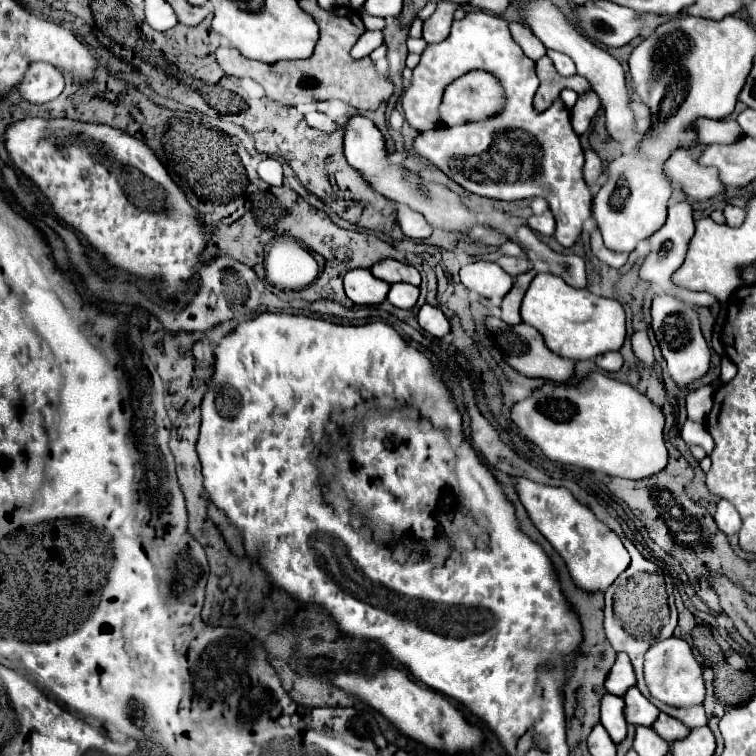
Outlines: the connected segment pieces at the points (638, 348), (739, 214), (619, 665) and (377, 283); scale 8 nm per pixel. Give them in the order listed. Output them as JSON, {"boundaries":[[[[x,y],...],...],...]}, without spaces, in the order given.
{"boundaries":[[[[646,330],[634,332],[634,336],[632,336],[632,348],[634,348],[634,354],[636,354],[644,364],[654,366],[652,344],[650,344],[650,338],[648,338],[648,332],[646,332]]],[[[728,204],[728,206],[724,208],[724,216],[726,216],[726,224],[736,228],[736,226],[742,226],[742,222],[744,222],[744,218],[746,218],[746,212],[744,212],[742,208],[738,208],[738,206]]],[[[622,652],[622,654],[618,654],[618,658],[606,678],[606,690],[614,696],[624,696],[626,690],[634,684],[636,684],[636,676],[632,670],[630,658],[628,658],[628,654]]],[[[358,268],[358,270],[346,272],[344,290],[346,290],[346,296],[354,304],[372,306],[372,304],[380,304],[386,300],[390,284],[382,282],[380,278],[374,278],[368,268]]]]}

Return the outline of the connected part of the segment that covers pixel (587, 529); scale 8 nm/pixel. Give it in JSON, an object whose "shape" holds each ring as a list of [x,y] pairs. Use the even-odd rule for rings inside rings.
{"shape":[[[518,478],[516,488],[520,502],[528,510],[534,526],[564,558],[576,586],[586,592],[604,592],[628,568],[630,554],[624,548],[622,540],[604,522],[600,522],[588,506],[580,504],[568,488],[546,486],[528,478]]]}

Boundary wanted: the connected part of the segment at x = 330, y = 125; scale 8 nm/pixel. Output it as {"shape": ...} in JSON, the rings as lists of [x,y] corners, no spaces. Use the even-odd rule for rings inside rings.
{"shape":[[[310,112],[310,114],[306,114],[306,122],[308,122],[312,128],[318,128],[320,132],[326,132],[326,134],[332,134],[332,132],[338,130],[336,122],[330,120],[330,118],[328,118],[326,114],[322,114],[322,112]]]}

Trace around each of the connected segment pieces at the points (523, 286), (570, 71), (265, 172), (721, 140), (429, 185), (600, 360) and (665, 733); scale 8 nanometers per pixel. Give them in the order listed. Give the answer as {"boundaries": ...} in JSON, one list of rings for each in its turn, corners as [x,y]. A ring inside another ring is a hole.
{"boundaries":[[[[532,272],[516,276],[512,290],[504,296],[504,302],[502,302],[502,320],[506,324],[510,324],[510,326],[516,326],[516,324],[522,322],[522,318],[520,318],[520,302],[524,298],[526,290],[528,290],[530,280],[532,280]]],[[[548,50],[548,56],[552,58],[556,70],[558,70],[562,76],[574,76],[574,74],[576,74],[576,66],[574,66],[572,58],[566,58],[566,54],[558,54],[556,50]]],[[[264,158],[258,164],[258,174],[272,186],[282,186],[282,164],[276,158]]],[[[702,118],[694,122],[696,142],[700,144],[730,144],[742,136],[742,128],[736,120],[710,120]]],[[[352,116],[350,122],[346,124],[346,136],[344,136],[344,154],[348,164],[362,174],[362,178],[370,184],[370,188],[384,198],[392,200],[398,204],[406,204],[408,208],[422,212],[422,216],[428,220],[430,226],[444,228],[450,232],[470,232],[472,228],[478,226],[478,220],[474,212],[470,212],[460,196],[452,192],[448,186],[438,184],[438,182],[424,182],[418,174],[406,170],[404,166],[390,166],[388,164],[388,152],[386,152],[386,140],[382,132],[374,126],[372,120],[362,118],[362,116]]],[[[606,352],[606,354],[600,354],[596,358],[596,364],[606,372],[618,372],[624,364],[624,358],[620,352]]],[[[660,712],[660,716],[656,718],[656,722],[654,722],[654,726],[652,726],[664,740],[668,740],[668,742],[674,742],[674,740],[682,740],[682,738],[686,738],[688,734],[690,734],[690,730],[688,730],[688,726],[684,726],[684,722],[678,722],[678,718],[670,718],[668,714],[664,714],[664,712]]]]}

